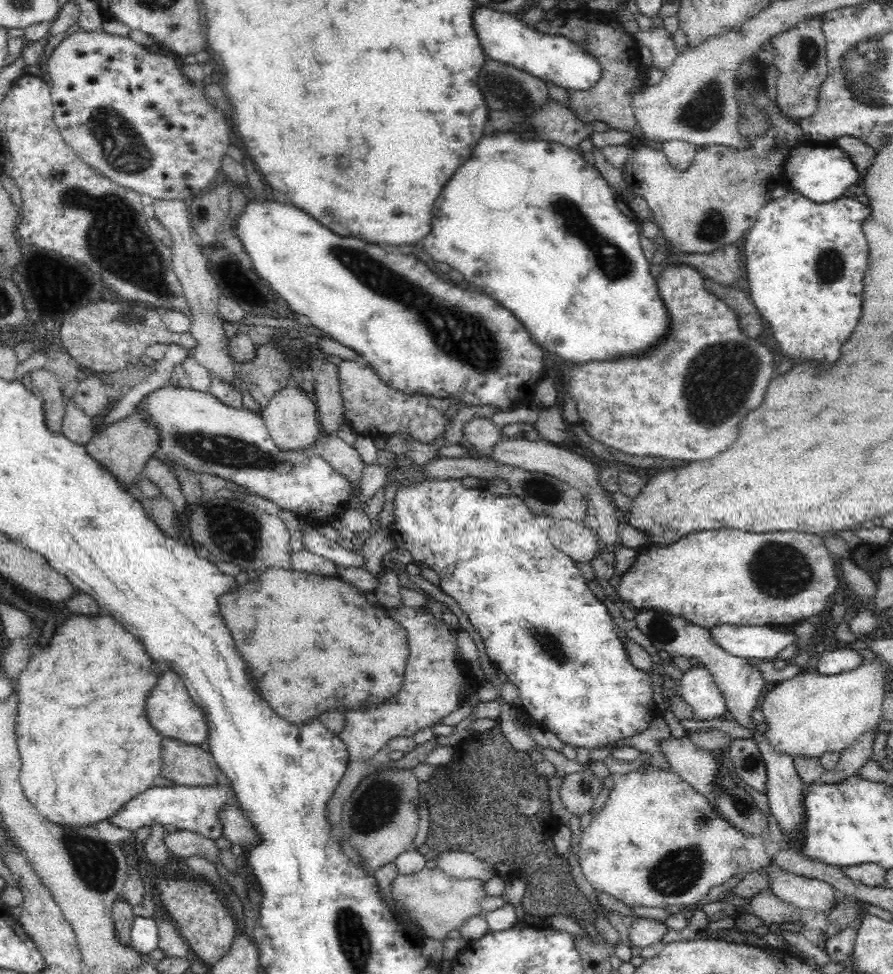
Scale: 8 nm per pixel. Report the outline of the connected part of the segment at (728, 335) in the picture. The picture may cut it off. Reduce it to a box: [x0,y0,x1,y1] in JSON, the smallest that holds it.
[569,263,774,462]

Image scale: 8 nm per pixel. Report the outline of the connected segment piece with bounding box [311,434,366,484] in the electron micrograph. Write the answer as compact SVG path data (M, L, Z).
M337 434L321 435L311 447L311 452L322 455L334 471L344 475L350 483L360 484L361 472L366 466L355 447L340 439Z

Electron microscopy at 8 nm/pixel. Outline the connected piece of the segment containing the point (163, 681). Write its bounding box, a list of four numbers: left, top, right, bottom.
[146,671,208,745]

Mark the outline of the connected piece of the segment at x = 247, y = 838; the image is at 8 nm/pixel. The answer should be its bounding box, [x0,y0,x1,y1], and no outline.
[220,804,260,850]

